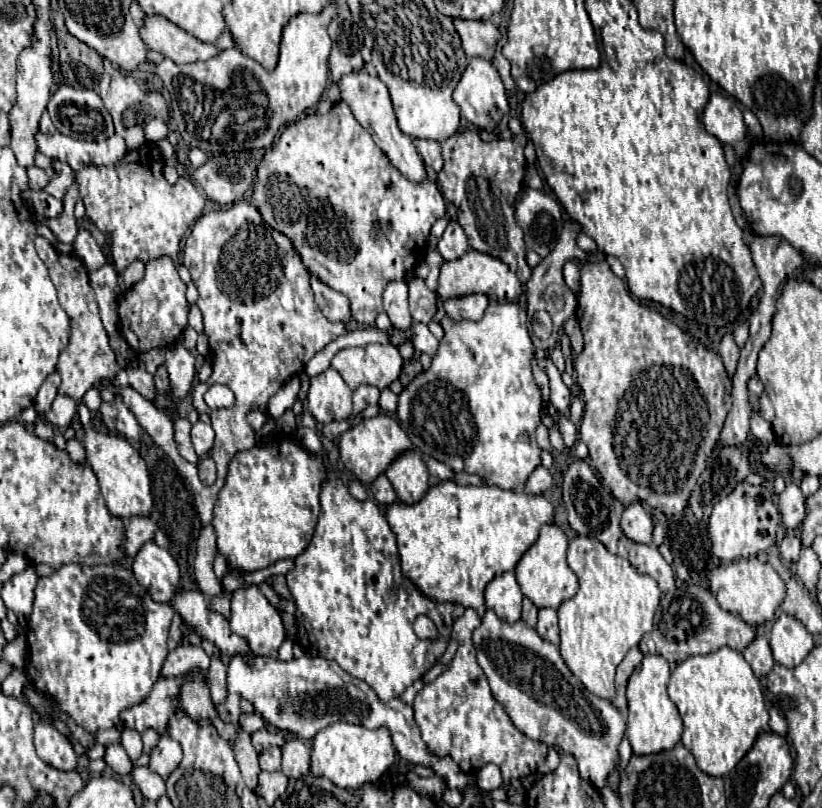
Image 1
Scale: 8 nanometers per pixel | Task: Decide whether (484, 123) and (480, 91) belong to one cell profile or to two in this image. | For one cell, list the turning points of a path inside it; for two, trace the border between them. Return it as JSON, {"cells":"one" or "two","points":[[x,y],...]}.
{"cells":"one","points":[[478,105]]}

